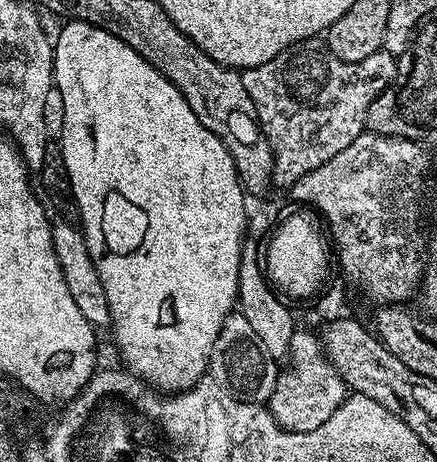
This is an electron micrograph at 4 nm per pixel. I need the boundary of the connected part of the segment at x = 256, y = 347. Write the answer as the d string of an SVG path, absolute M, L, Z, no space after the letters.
M230 313L223 321L223 329L219 329L219 337L215 337L215 345L209 354L208 374L241 402L265 405L277 384L279 363L271 357L271 353L267 353L263 341L259 341L258 335L252 331L247 317Z

